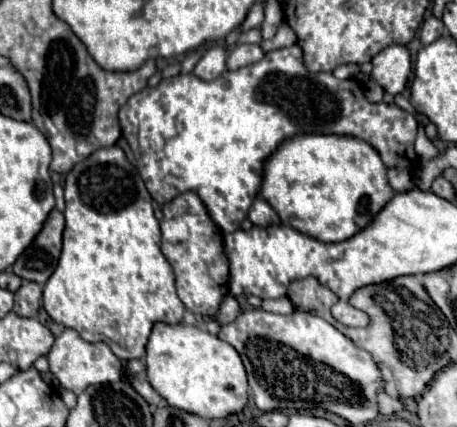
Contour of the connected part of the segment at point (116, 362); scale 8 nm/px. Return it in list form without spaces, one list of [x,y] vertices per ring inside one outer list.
[[[64,329],[60,337],[56,337],[50,353],[50,371],[56,375],[60,381],[62,389],[70,389],[76,395],[80,395],[86,387],[96,385],[96,383],[114,383],[122,377],[122,363],[120,359],[110,351],[106,343],[88,343],[84,341],[78,331],[74,329]]]

